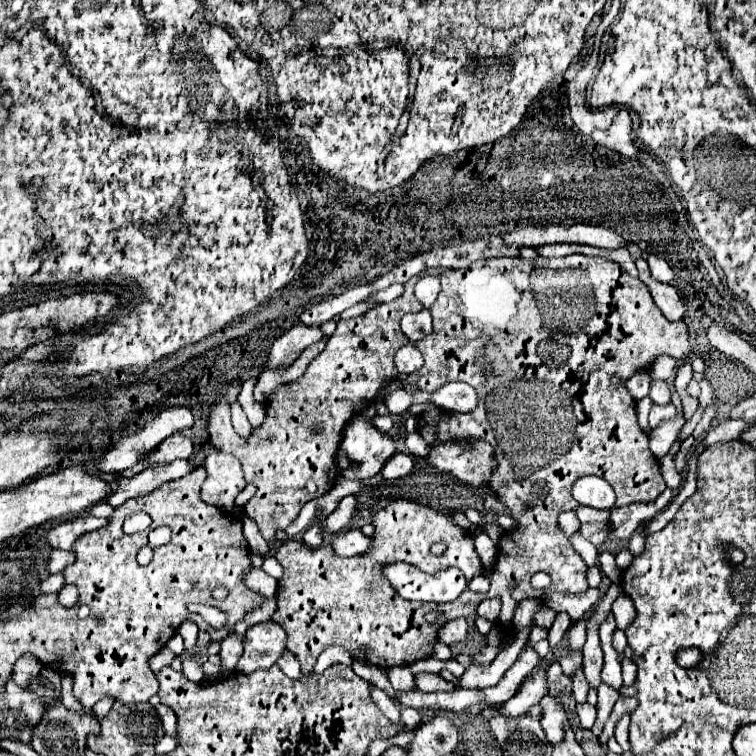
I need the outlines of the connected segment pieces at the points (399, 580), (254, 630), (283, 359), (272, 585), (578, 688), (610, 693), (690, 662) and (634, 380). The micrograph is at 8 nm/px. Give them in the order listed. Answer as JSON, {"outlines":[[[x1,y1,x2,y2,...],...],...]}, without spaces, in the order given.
{"outlines":[[[393,562,381,568,383,578,409,600,423,602,453,602,467,588,467,580,459,568,447,568,437,574,425,574,407,562]],[[261,622,247,630,243,656,239,658,236,670,250,674,261,668,271,668,285,652,287,634,277,622]],[[305,324,293,326,291,330,287,330,283,336,279,336,273,342,273,348,269,352,269,360,267,360,265,368,263,368,263,372,289,368,299,358,303,348,319,342,321,336,323,334,319,332,317,326,305,326]],[[253,568,243,574,243,581,246,586,255,592,263,594,267,599,276,595,278,590,278,581,269,576,262,568]],[[577,670,575,676,573,676,573,696,575,696,577,704,587,702,587,692,589,692,589,686,583,678,583,670]],[[601,684,601,686,597,688,597,692,599,692,599,702,597,702,597,720,595,720,593,728,591,728,591,732,593,732,595,736,601,734,603,724,607,722,611,710,613,710,617,698,619,698,619,692,617,692,615,688,607,686,607,684]],[[685,648,685,650,679,652,677,662,679,662,683,668,697,666,697,662,701,662,701,650,697,650,697,648]],[[641,370,625,382,630,394,638,402,649,393,651,377,647,371]]]}

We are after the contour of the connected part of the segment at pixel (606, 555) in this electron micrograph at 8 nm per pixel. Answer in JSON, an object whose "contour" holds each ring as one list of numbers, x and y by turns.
{"contour":[[601,552,599,554,599,568,601,572,613,582,613,584,621,584,621,570,615,564,615,556,611,552]]}

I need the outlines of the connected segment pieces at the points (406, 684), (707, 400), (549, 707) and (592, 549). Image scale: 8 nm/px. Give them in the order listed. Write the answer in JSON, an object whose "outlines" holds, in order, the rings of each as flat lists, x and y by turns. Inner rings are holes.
{"outlines":[[[408,666,393,667,388,670,389,681,394,690,409,692,415,690,415,678]],[[704,379,700,382,701,394,699,396,699,404,703,408,707,408,713,399,713,390,709,381]],[[545,696,541,702,541,728,547,734,547,740,551,744,559,744,563,742,563,734,565,734,565,722,567,722,567,714,563,710,561,704,557,704,551,696]],[[576,532,570,538,573,548,579,553,588,567,594,566,598,562,598,552,596,547,586,540,580,532]]]}

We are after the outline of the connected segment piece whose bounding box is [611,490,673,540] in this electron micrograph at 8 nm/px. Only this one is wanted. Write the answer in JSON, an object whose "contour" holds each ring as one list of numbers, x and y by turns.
{"contour":[[665,490,657,500,647,502,647,504,629,504,623,508,613,510,613,528,611,528,611,538,627,540,635,532,635,528,651,518,655,518,673,498,671,490]]}

